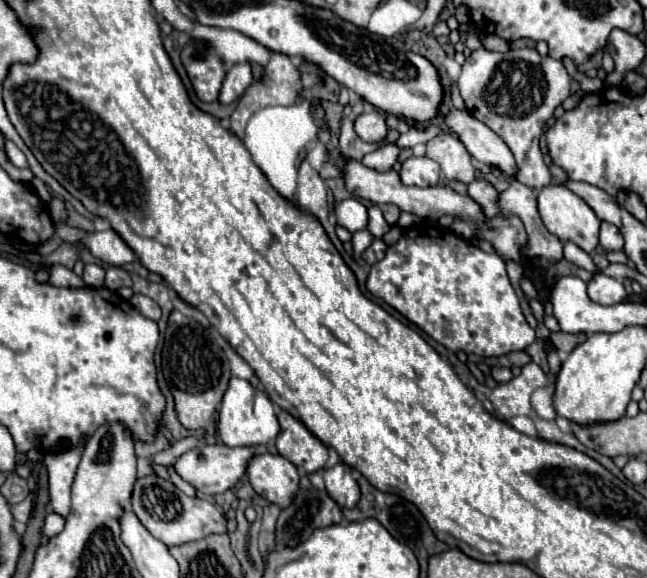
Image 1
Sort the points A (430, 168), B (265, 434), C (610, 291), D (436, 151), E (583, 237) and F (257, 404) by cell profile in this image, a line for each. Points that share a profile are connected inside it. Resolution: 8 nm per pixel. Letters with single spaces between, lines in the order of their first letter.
A
B F
C
D
E

